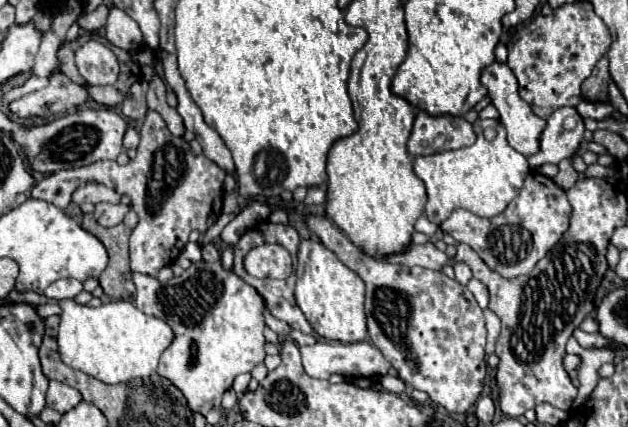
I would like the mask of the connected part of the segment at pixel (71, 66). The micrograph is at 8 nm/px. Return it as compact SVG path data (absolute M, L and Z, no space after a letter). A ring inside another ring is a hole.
M77 37L75 41L65 41L65 43L61 45L61 49L57 51L57 57L59 57L59 71L65 73L71 81L83 85L85 81L83 81L83 77L77 73L77 67L75 67L75 63L73 63L73 55L75 55L75 49L77 49L79 45L81 45L79 37Z

